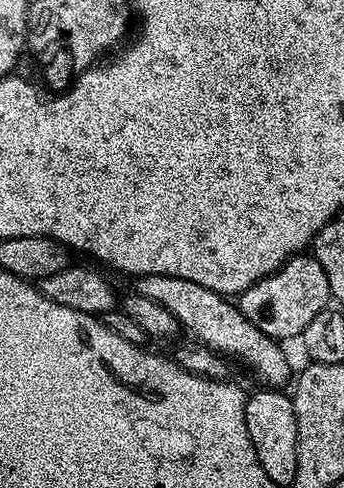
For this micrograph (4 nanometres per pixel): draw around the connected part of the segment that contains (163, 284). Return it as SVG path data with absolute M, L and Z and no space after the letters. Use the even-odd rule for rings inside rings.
M163 274L149 275L148 293L156 304L164 304L176 316L179 327L187 330L191 339L197 340L209 350L214 350L231 363L239 362L247 366L261 385L266 388L282 388L285 382L291 381L290 362L275 339L269 338L256 324L252 324L239 312L237 305L229 297L212 292L200 284L192 284L192 280L169 278Z

